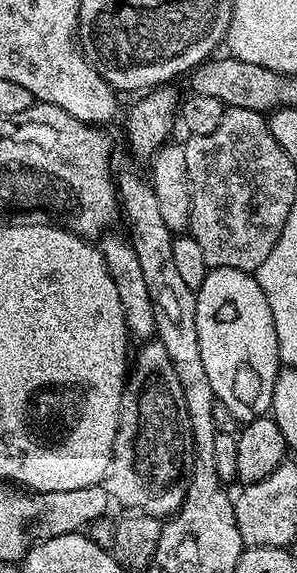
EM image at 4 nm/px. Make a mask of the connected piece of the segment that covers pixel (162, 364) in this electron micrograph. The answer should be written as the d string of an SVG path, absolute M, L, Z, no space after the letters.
M159 339L149 340L141 345L144 346L137 357L135 354L134 364L124 382L124 398L114 439L114 451L102 484L109 498L115 504L117 501L118 504L125 505L125 510L167 519L178 511L186 495L194 463L194 439L190 431L190 415L186 415L186 399L182 399L182 386L178 383L178 375L174 375L166 347L162 347Z

